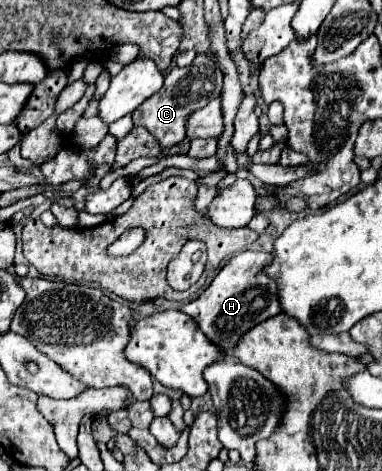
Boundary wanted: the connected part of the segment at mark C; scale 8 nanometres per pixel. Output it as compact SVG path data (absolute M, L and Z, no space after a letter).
M197 52L191 66L185 66L185 68L175 66L165 76L163 88L157 94L153 94L149 100L145 100L145 104L141 104L141 108L137 108L137 112L131 114L133 124L147 126L149 132L153 132L153 136L159 140L161 146L175 146L187 136L185 134L187 118L193 112L197 112L199 108L203 108L209 100L219 98L221 96L221 86L223 86L221 68L217 68L217 64L213 62L213 58L209 54Z

